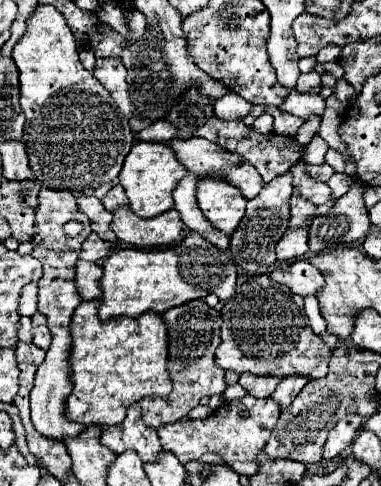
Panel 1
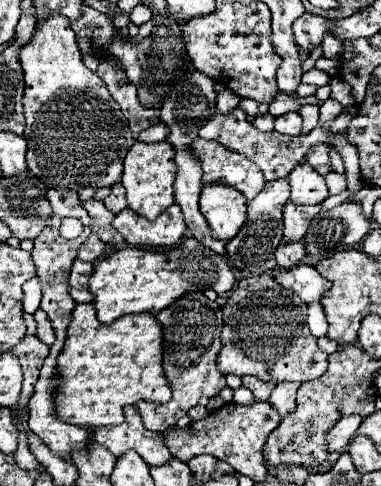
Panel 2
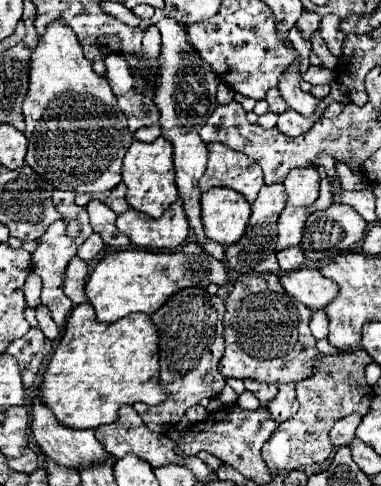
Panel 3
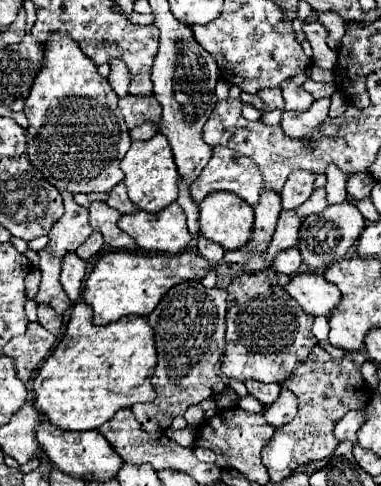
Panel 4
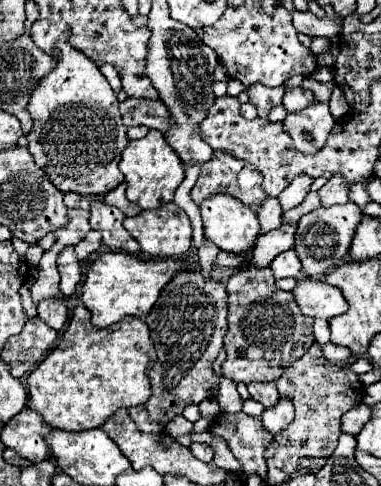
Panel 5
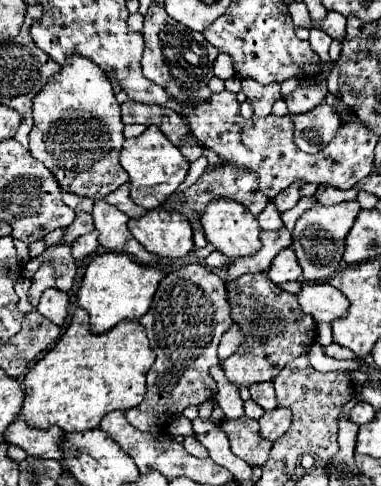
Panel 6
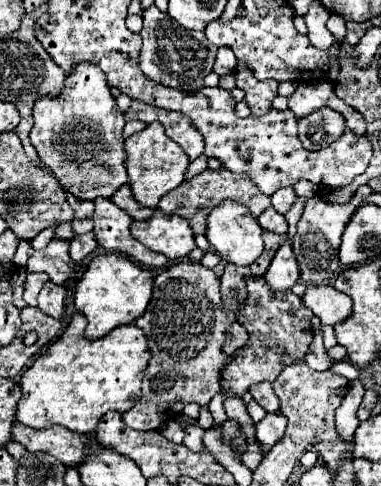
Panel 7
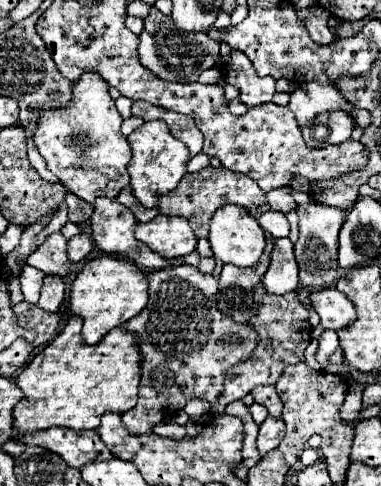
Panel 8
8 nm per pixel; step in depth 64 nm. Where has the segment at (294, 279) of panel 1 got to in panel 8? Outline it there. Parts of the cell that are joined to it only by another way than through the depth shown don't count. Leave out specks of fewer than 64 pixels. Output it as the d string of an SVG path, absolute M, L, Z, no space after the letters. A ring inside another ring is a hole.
M324 288L310 294L312 306L320 316L320 326L330 330L342 330L354 324L356 310L354 304L348 300L346 294L338 292L336 288Z

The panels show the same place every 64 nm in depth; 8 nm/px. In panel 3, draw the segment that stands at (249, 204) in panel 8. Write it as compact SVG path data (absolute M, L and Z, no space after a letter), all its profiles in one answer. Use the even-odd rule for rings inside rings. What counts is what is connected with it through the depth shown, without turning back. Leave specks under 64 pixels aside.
M220 142L208 144L208 152L210 160L198 184L200 192L210 188L232 188L252 204L258 196L258 190L264 186L260 166L242 152L230 150Z

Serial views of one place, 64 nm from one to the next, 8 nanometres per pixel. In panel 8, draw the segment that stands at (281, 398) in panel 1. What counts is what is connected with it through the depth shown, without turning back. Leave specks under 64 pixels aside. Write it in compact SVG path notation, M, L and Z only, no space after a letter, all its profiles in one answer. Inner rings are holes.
M268 416L264 420L264 424L260 426L258 440L256 440L256 448L258 448L260 456L266 456L266 452L276 450L282 438L284 438L284 422Z

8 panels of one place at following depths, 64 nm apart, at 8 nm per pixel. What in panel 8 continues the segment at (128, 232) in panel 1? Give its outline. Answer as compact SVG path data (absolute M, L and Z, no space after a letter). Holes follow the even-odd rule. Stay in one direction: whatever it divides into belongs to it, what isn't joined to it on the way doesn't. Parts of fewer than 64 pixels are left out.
M158 214L152 222L138 224L134 236L162 258L182 258L196 250L196 236L188 220Z

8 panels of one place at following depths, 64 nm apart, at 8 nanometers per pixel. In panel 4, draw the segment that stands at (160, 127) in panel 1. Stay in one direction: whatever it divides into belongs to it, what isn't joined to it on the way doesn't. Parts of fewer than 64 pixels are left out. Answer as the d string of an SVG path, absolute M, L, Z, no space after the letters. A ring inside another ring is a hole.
M142 124L142 126L134 128L134 130L130 130L130 138L132 138L132 140L148 140L148 138L152 138L156 132L158 132L158 128L156 128L154 124Z

